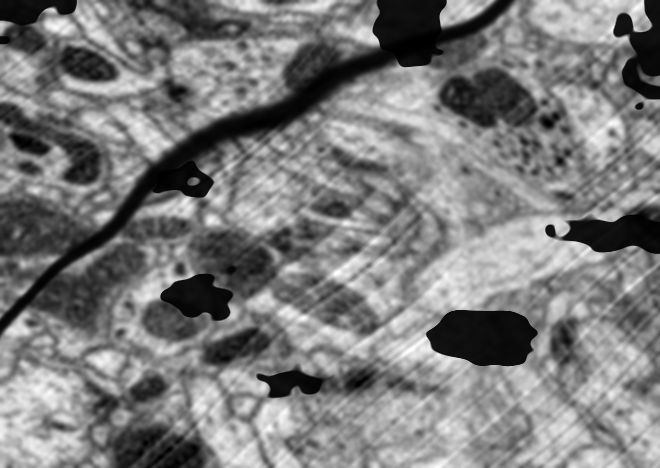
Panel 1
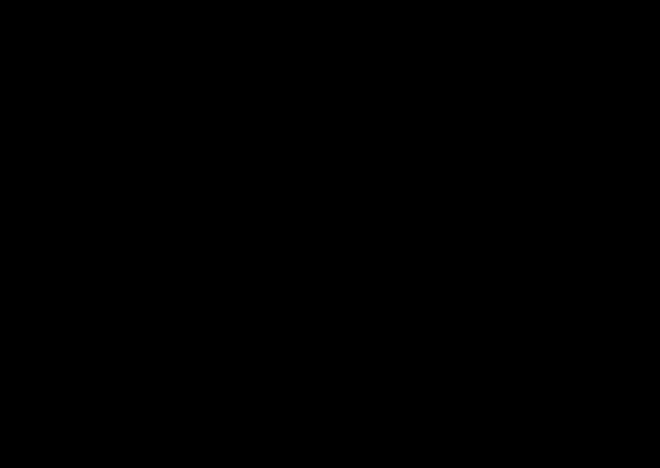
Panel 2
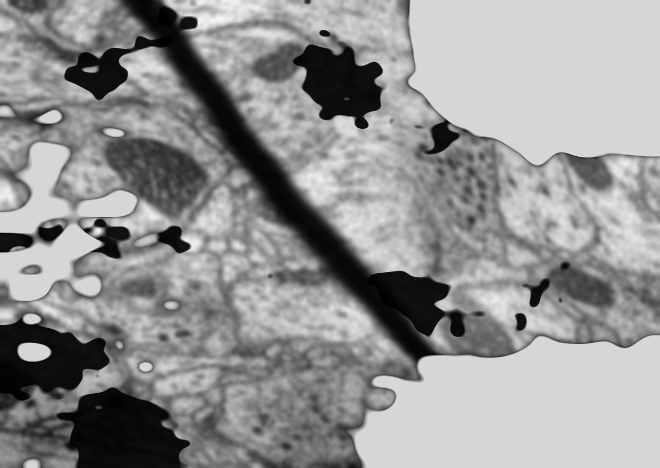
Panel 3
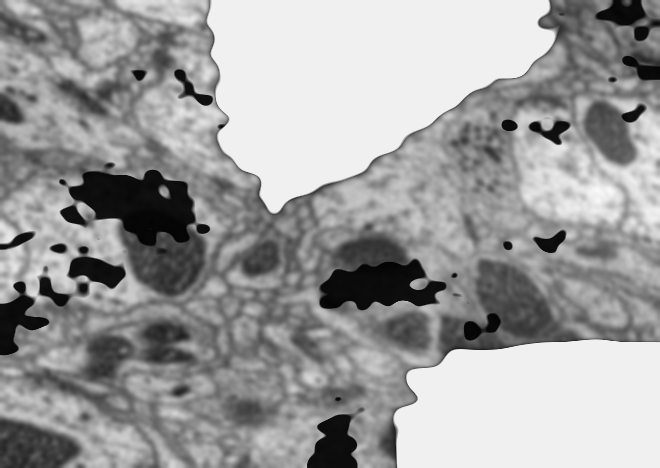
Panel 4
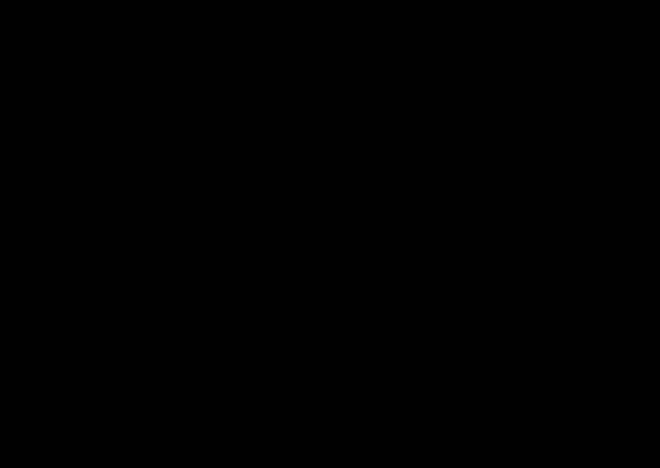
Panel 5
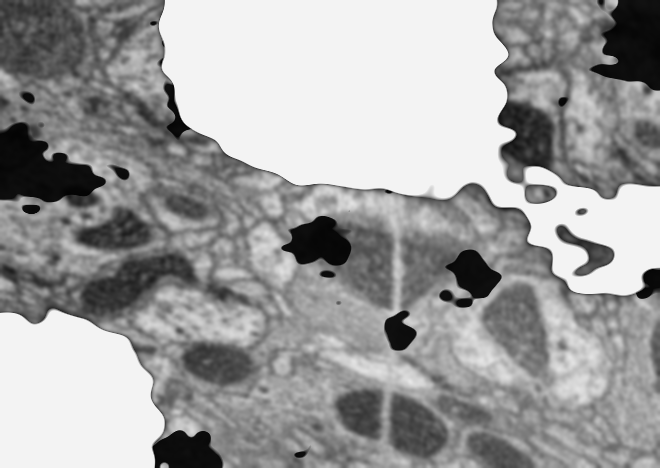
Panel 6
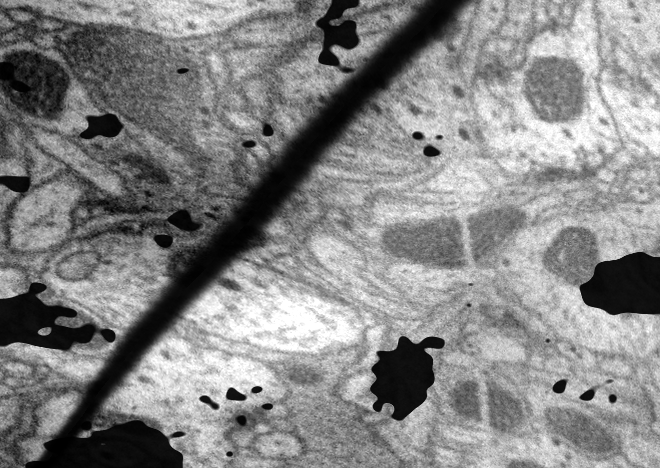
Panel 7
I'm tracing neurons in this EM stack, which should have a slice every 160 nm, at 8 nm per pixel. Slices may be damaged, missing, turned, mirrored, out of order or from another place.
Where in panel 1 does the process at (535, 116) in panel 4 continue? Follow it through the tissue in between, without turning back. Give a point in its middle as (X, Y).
(601, 134)

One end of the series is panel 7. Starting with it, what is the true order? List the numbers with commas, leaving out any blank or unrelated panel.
7, 6, 4, 3, 1

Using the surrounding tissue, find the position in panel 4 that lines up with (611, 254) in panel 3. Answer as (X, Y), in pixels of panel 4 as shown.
(644, 221)

